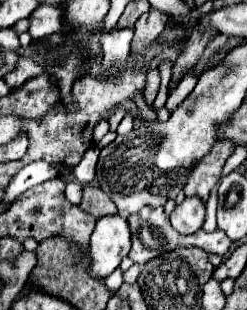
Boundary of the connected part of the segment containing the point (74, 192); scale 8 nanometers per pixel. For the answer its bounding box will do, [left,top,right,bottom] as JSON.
[66,182,84,206]

